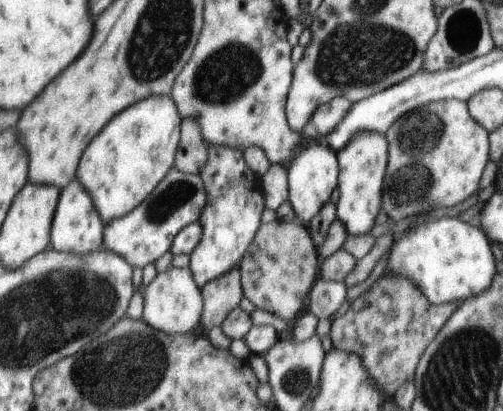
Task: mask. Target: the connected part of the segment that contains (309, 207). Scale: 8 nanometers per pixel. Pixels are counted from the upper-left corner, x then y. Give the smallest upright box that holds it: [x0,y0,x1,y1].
[286,144,339,225]

